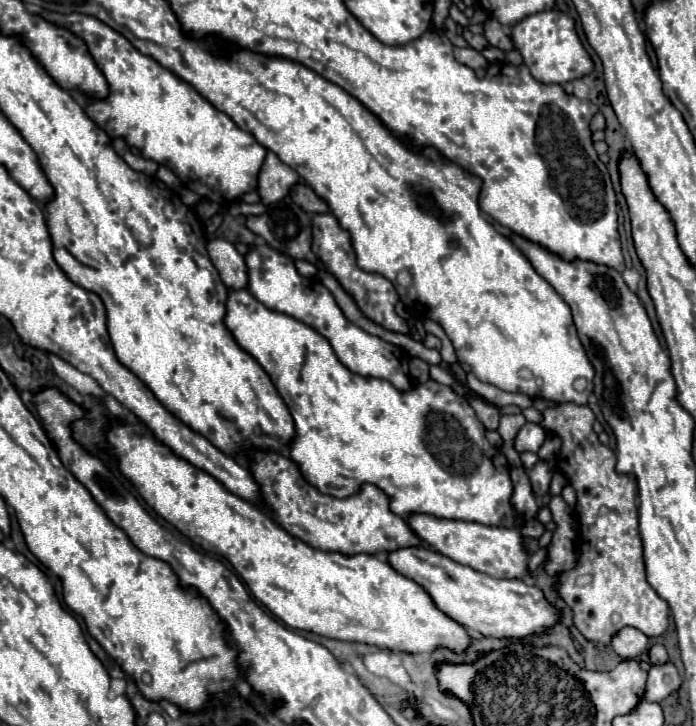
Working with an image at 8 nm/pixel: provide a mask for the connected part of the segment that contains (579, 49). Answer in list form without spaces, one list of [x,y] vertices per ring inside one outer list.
[[[554,9],[554,11],[528,15],[526,19],[522,19],[512,27],[512,41],[514,41],[514,47],[520,51],[524,63],[528,65],[532,77],[536,77],[536,81],[564,85],[568,81],[574,81],[592,73],[594,69],[594,63],[588,51],[582,47],[578,39],[574,19],[562,11]]]

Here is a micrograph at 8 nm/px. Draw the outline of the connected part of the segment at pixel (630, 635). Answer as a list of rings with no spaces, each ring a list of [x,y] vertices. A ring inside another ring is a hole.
[[[624,627],[612,635],[610,647],[624,659],[636,659],[646,651],[648,637],[634,627]]]

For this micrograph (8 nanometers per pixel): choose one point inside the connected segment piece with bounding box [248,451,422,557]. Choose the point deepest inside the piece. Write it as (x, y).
(363, 523)

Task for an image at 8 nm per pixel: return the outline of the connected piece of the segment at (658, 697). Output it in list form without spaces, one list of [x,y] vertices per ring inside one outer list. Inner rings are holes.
[[[672,663],[654,665],[648,671],[648,683],[644,693],[644,699],[648,702],[661,702],[672,691],[680,687],[680,675]]]

